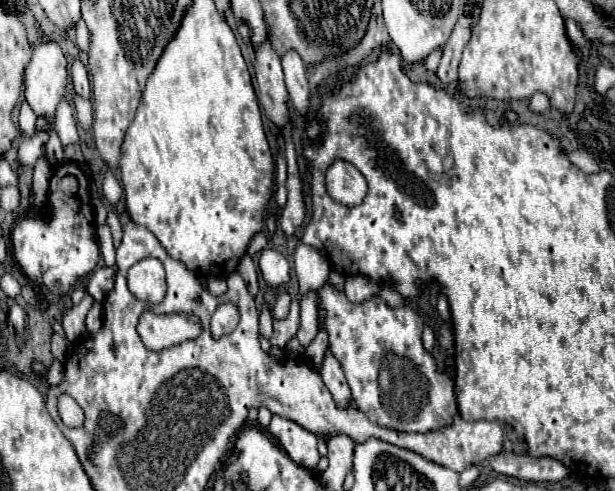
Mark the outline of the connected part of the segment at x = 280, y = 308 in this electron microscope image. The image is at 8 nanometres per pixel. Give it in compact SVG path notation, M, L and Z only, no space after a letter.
M280 292L280 294L278 294L278 298L276 298L276 304L274 304L274 308L272 308L274 318L276 318L276 320L286 318L288 308L290 308L290 296L288 296L286 292Z

